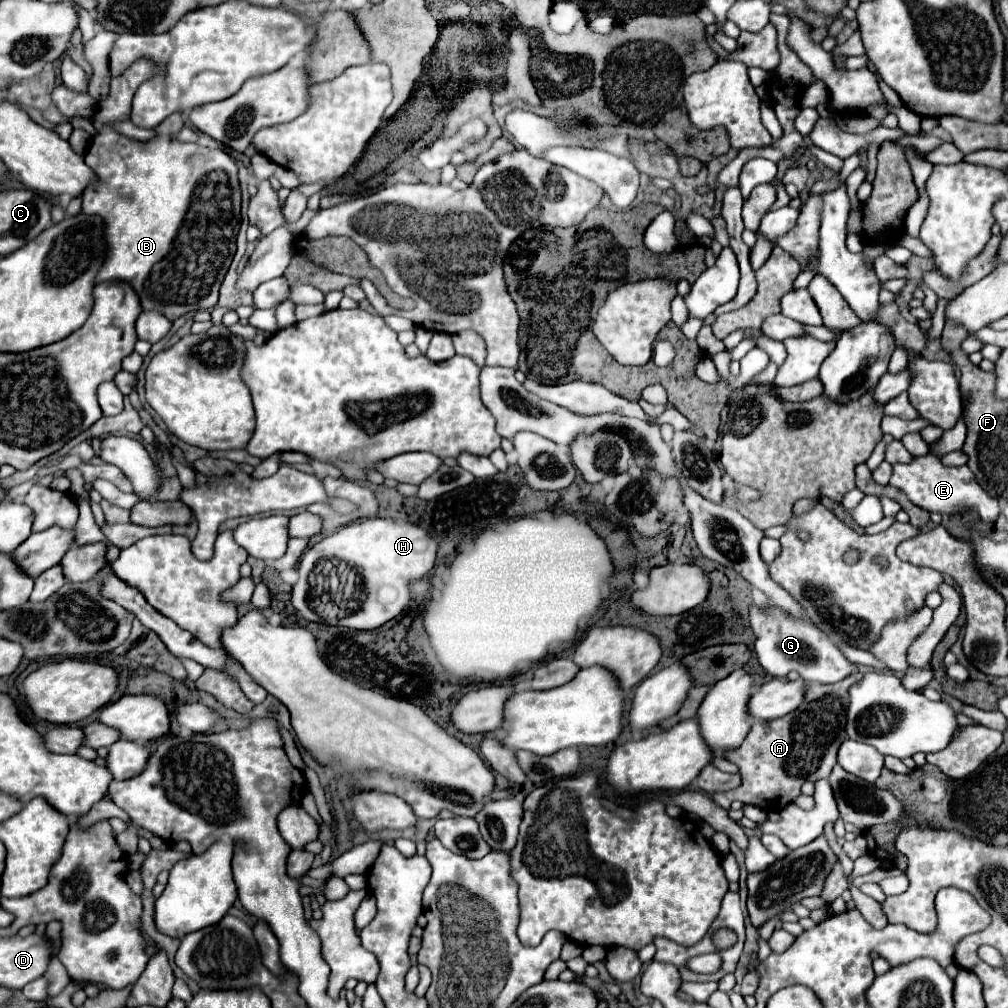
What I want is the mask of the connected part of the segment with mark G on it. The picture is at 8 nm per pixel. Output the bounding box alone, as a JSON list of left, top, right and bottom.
[751,605,853,683]

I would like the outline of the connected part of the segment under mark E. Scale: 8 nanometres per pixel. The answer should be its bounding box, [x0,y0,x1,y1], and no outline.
[891,455,1001,523]

